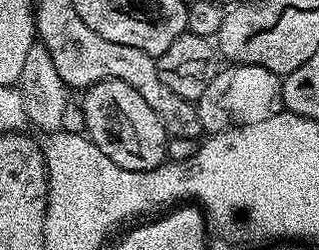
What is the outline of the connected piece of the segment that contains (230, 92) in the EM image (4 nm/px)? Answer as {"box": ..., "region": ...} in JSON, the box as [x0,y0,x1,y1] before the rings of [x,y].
{"box":[194,64,282,132],"region":[[[235,64],[219,69],[210,85],[194,102],[204,132],[224,132],[233,126],[253,125],[282,110],[282,80],[262,66]]]}

